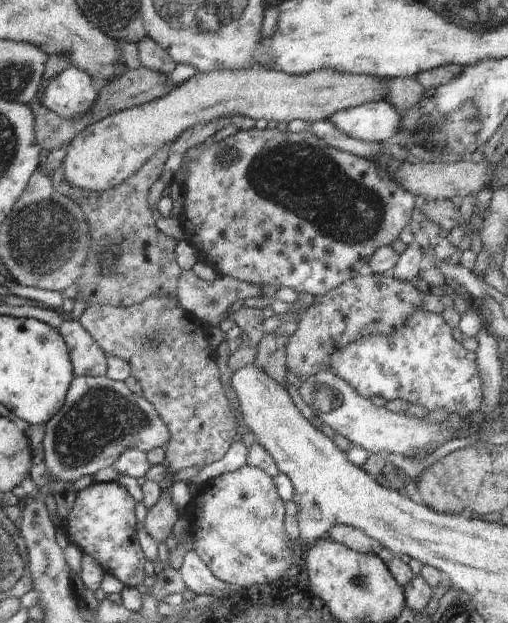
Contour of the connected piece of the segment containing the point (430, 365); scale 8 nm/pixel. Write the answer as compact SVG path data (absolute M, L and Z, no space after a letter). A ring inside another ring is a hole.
M415 309L415 311L412 311L412 313L410 313L410 319L408 319L402 327L398 327L398 329L394 331L394 335L364 335L364 337L360 337L358 341L352 341L350 345L346 345L346 347L334 351L334 353L330 355L328 367L330 367L332 374L344 379L358 395L362 395L362 397L366 397L366 399L370 400L372 397L382 397L382 399L386 399L387 402L394 401L395 399L398 399L398 401L408 401L408 403L412 405L426 407L430 412L436 411L436 409L446 409L449 414L455 414L458 417L464 417L464 419L470 417L470 415L473 415L473 418L475 418L483 401L482 381L480 381L478 371L476 371L476 369L478 369L478 367L476 367L476 354L464 349L464 347L454 339L451 335L451 328L442 315L430 313L430 311L424 311L424 309Z

